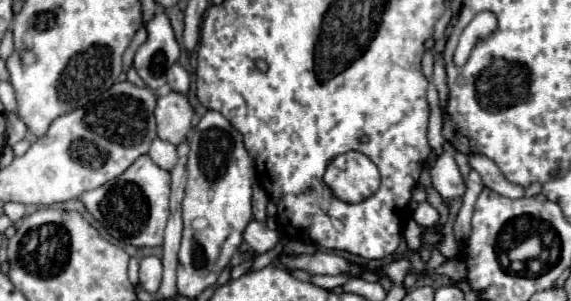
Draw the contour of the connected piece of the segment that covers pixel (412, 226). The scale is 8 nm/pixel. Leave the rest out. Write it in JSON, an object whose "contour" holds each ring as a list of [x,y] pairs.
{"contour":[[[410,219],[409,222],[407,222],[405,232],[403,232],[403,238],[405,238],[409,250],[417,250],[417,248],[423,244],[423,242],[421,242],[421,240],[423,240],[423,228],[413,219]]]}

